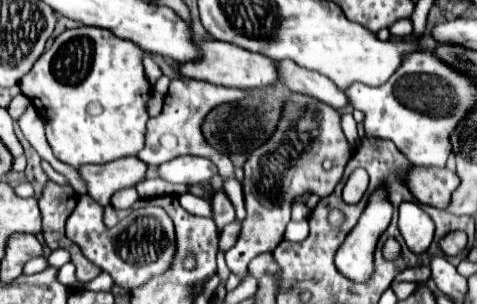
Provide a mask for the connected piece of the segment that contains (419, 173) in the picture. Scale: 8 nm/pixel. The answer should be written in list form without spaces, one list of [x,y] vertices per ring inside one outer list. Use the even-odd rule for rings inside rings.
[[[410,166],[402,178],[416,200],[440,210],[448,206],[452,190],[460,182],[456,172],[436,166]]]

